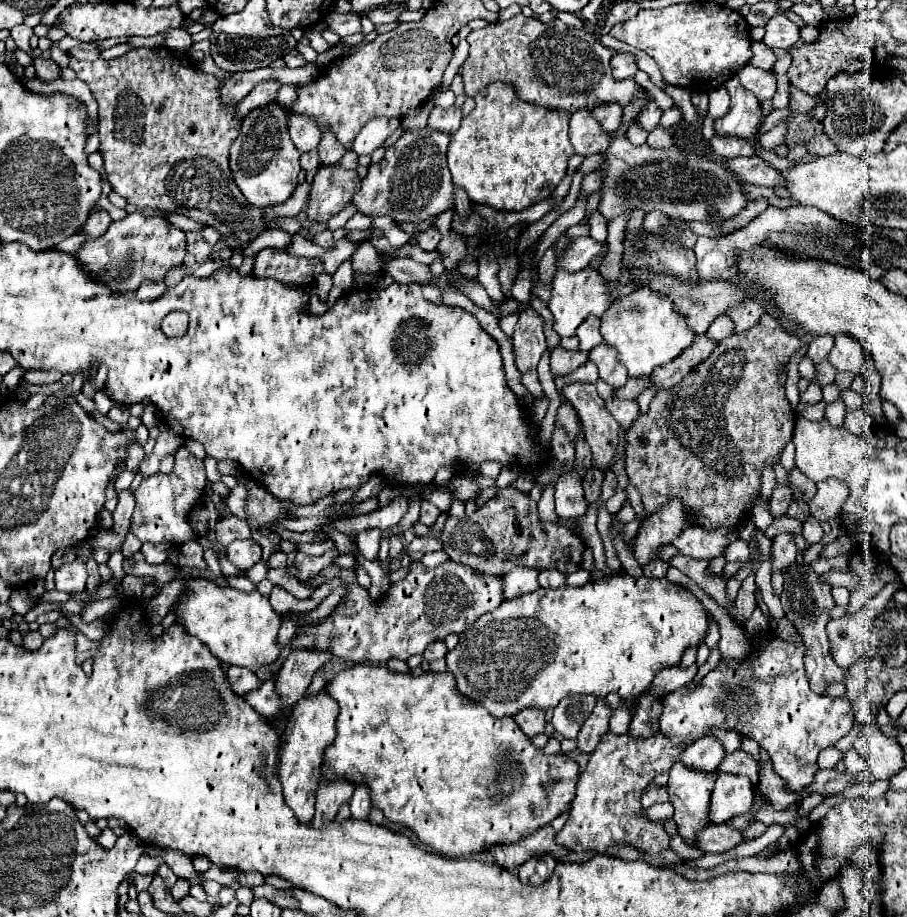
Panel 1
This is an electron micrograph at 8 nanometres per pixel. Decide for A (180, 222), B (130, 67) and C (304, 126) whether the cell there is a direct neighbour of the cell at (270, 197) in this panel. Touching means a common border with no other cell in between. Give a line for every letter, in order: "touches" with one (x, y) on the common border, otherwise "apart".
A: apart
B: touches (231, 172)
C: touches (289, 134)

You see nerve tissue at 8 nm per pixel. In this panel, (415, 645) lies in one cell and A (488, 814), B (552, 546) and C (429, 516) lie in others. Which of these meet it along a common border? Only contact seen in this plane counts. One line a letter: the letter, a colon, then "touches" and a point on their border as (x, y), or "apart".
A: touches (369, 663)
B: touches (474, 568)
C: apart

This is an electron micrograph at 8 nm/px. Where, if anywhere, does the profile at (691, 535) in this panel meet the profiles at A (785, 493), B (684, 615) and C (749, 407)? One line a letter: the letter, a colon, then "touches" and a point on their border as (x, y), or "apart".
A: apart
B: apart
C: touches (713, 528)

